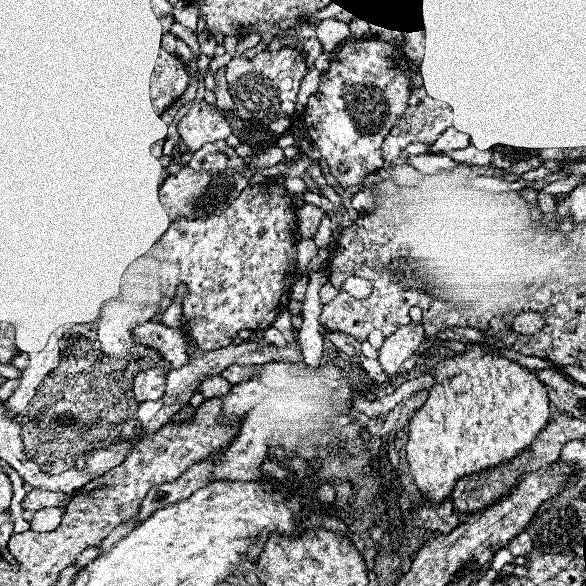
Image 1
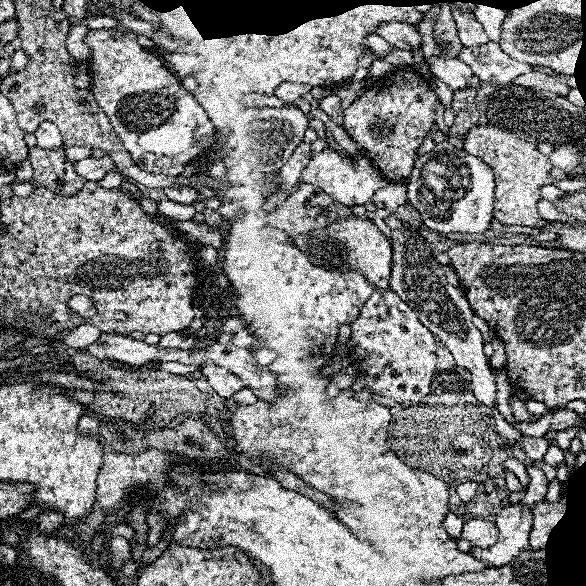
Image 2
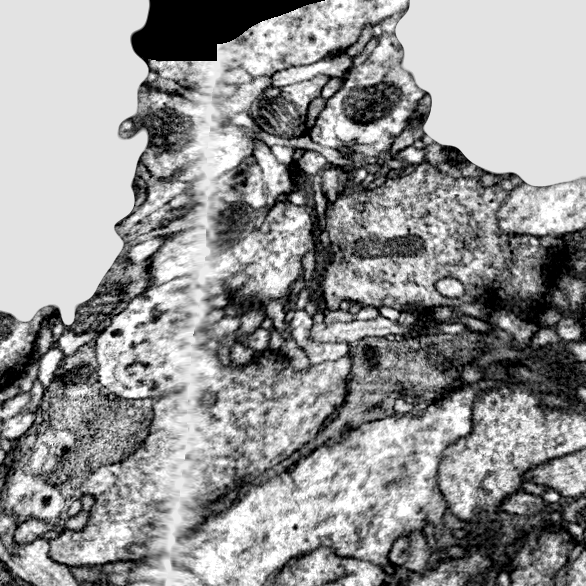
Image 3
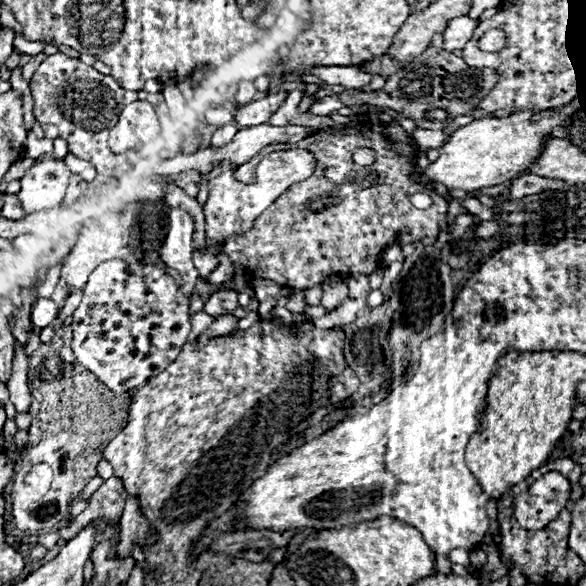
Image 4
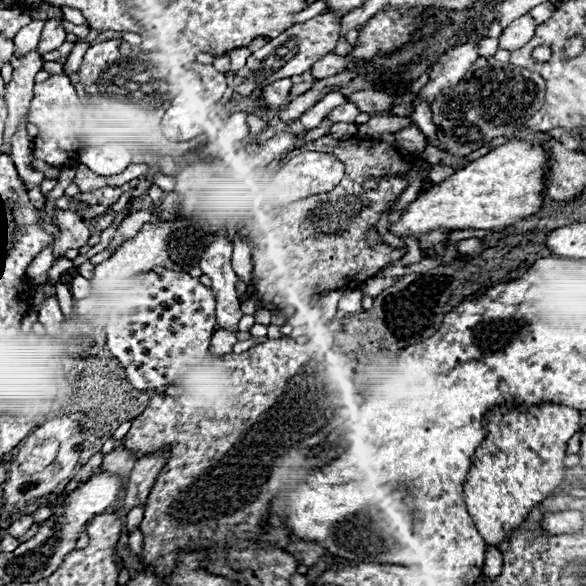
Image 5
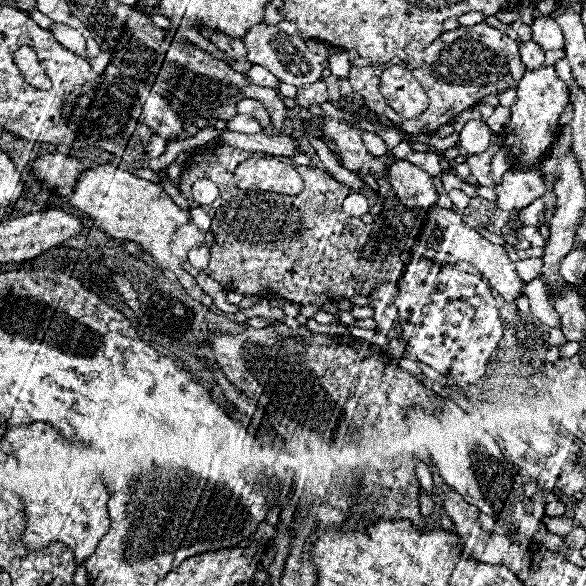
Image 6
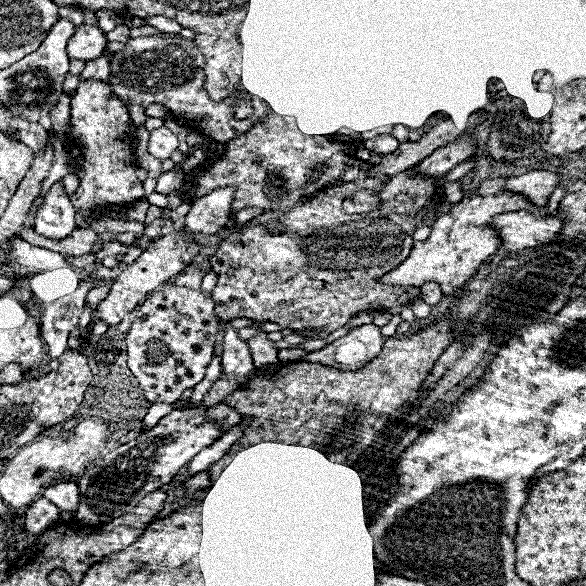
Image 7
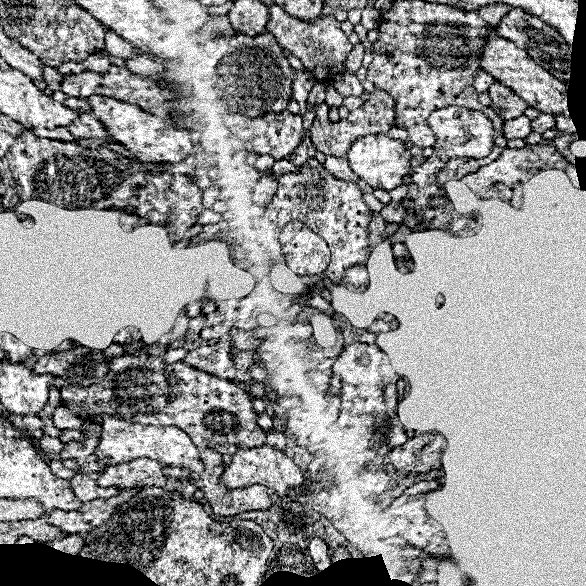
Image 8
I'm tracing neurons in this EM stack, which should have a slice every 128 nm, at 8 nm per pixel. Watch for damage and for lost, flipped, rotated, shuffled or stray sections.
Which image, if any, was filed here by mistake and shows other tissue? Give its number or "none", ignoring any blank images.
8

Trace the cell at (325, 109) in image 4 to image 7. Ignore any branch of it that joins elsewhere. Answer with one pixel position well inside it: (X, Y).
(384, 146)

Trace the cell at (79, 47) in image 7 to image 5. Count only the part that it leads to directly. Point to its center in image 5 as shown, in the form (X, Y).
(54, 35)

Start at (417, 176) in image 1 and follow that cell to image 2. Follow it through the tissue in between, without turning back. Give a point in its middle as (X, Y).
(111, 181)

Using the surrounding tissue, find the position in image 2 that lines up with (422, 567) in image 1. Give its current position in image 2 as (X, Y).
(86, 562)

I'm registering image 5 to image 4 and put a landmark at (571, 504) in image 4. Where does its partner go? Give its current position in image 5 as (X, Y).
(559, 538)

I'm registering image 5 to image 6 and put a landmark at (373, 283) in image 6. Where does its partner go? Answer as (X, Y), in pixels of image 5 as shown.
(231, 302)

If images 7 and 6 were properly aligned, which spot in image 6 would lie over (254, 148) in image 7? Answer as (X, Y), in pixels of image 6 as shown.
(382, 132)

